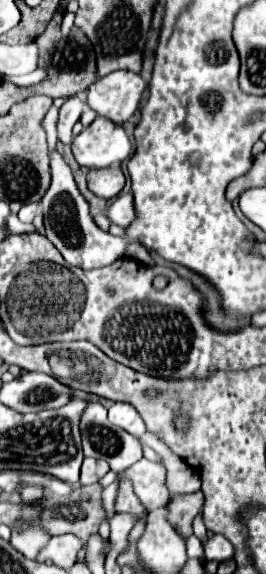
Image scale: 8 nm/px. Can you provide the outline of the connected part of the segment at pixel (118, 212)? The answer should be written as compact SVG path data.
M118 194L116 200L108 206L106 216L110 218L110 222L126 228L134 218L136 218L136 210L134 210L134 198L132 194Z

